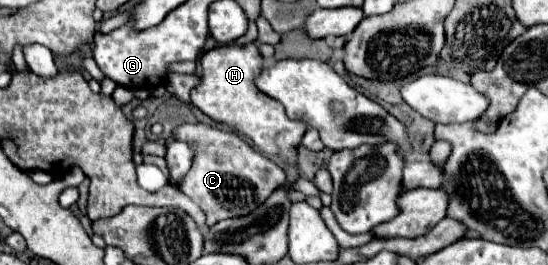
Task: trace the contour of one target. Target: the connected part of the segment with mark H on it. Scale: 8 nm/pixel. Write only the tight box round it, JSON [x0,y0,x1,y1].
[191,43,307,181]

